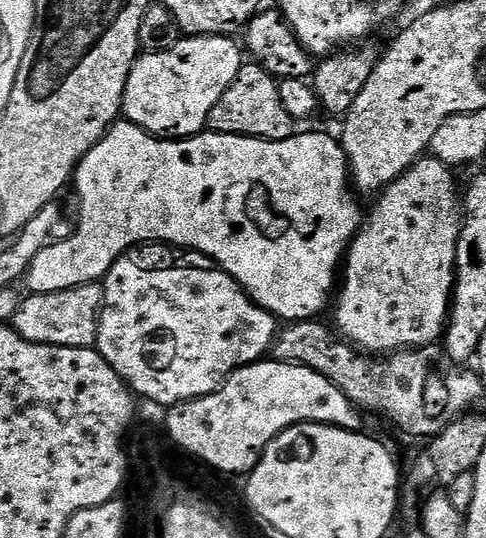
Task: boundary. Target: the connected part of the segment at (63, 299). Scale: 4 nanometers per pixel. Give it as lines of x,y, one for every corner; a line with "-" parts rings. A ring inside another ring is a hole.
99,282
84,283
58,293
29,294
16,311
16,332
26,341
51,347
95,348
100,328
100,310
104,308
104,288

